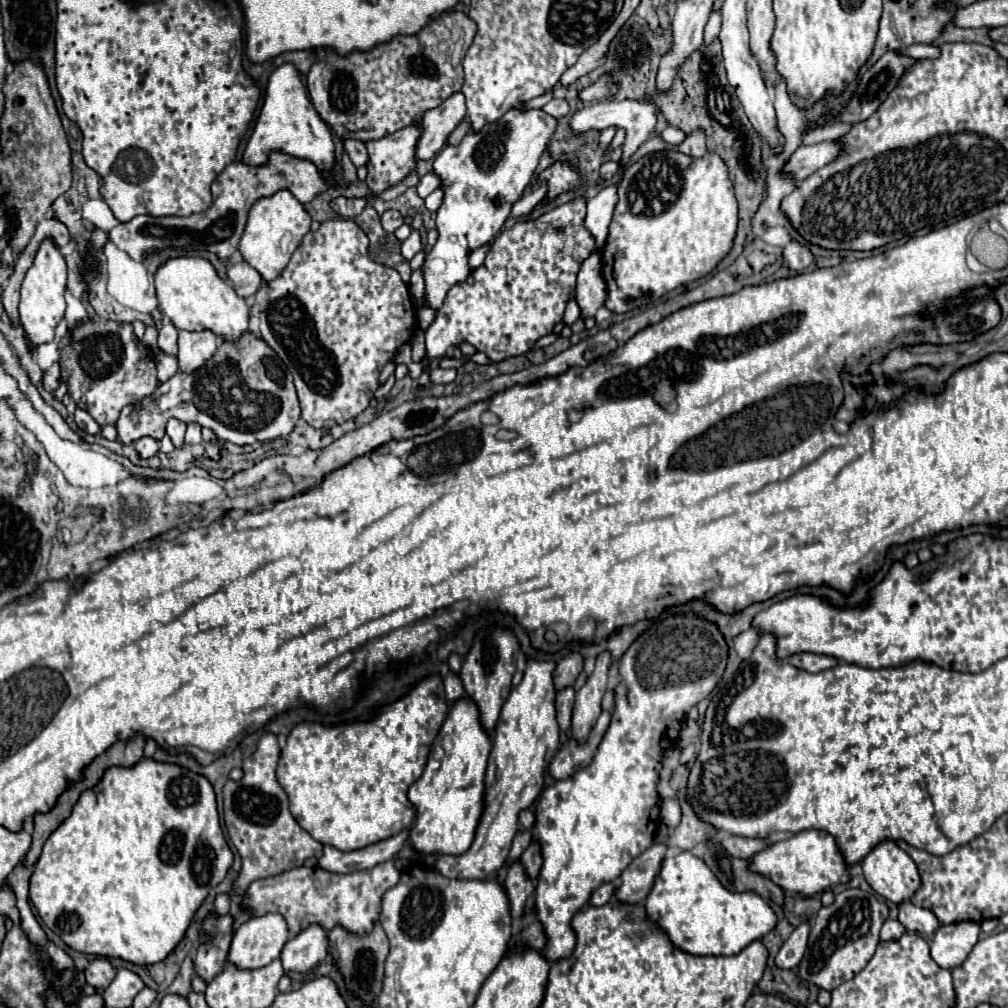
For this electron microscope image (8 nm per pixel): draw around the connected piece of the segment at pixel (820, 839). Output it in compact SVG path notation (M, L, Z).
M800 831L790 835L788 839L776 841L768 845L764 851L758 851L748 859L748 867L752 871L760 871L760 875L768 875L772 883L782 887L788 893L798 893L802 897L814 897L836 883L846 883L850 879L850 869L846 867L836 841L826 831Z

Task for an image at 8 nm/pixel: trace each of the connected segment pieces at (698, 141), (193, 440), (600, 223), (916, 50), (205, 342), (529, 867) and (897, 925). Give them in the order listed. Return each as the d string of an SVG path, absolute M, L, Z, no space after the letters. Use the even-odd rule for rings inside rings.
M694 131L690 133L678 147L684 155L690 155L692 159L700 159L704 157L708 151L706 151L706 145L704 145L704 133L702 131Z
M188 423L188 429L186 429L186 439L184 439L188 445L196 445L196 443L202 443L202 427L198 423Z
M610 185L610 187L604 187L586 205L588 211L586 211L584 225L586 225L586 229L592 233L592 237L596 241L596 251L600 251L604 241L606 241L608 225L610 225L610 219L612 219L612 211L616 207L616 199L618 199L616 185Z
M910 45L910 47L904 47L896 53L898 55L908 55L912 59L934 59L934 57L938 57L940 49L936 45Z
M178 331L178 363L180 371L192 373L206 363L216 351L218 337L212 331Z
M530 843L530 847L522 853L520 857L520 863L524 863L524 869L526 869L526 875L528 879L536 879L538 873L540 873L540 867L542 867L542 855L540 855L540 845L538 843Z
M888 919L888 921L884 923L882 931L880 931L880 939L882 939L882 941L896 941L896 939L900 939L904 933L906 933L906 929L902 927L900 921Z

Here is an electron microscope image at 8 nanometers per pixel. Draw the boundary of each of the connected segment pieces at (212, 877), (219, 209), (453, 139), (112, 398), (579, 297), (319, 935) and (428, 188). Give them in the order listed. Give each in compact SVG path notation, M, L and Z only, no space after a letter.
M140 759L130 769L110 767L94 789L88 789L80 795L78 803L72 809L72 815L44 843L42 855L34 865L34 873L30 877L30 901L36 907L40 919L46 923L46 927L52 929L68 947L82 953L102 955L102 957L120 957L136 965L152 965L152 963L164 961L174 951L174 947L182 941L182 937L186 935L192 923L194 913L204 903L210 889L216 887L226 877L230 865L232 865L232 851L222 835L218 811L216 811L216 797L208 779L202 775L190 773L178 765L158 763L154 759Z
M272 151L268 155L268 161L260 167L234 161L212 183L214 203L210 209L202 213L194 213L190 217L138 215L128 223L118 223L110 231L110 241L116 243L116 247L120 247L124 253L128 253L128 257L136 261L142 261L144 251L154 251L164 247L182 247L188 253L212 251L220 259L230 261L242 237L252 203L258 201L260 197L272 195L278 189L288 189L296 195L296 199L308 203L310 199L314 199L314 195L326 191L328 183L318 175L318 169L310 159L296 159L294 155L284 155L280 151Z
M464 119L464 121L456 127L456 131L452 131L452 135L448 137L448 145L460 143L460 139L464 139L468 133L470 133L470 131L468 131L468 119Z
M88 321L78 329L70 329L58 347L62 349L62 379L72 387L70 397L78 407L88 411L98 425L114 425L124 405L152 395L158 385L156 363L146 345L132 333L130 323Z
M592 253L588 259L584 259L580 271L578 271L578 283L576 283L576 301L582 309L582 317L592 317L596 311L604 305L606 299L606 285L600 275L600 253Z
M310 925L298 935L290 937L280 953L284 973L292 981L302 981L308 971L322 963L328 955L328 937L320 925Z
M428 173L428 175L420 177L420 181L418 181L418 185L416 185L418 197L420 197L420 199L426 199L438 185L440 185L440 179L438 179L434 173Z

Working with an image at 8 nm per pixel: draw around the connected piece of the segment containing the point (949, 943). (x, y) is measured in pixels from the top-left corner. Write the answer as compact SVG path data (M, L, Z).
M962 921L952 925L942 925L930 943L930 955L942 969L954 969L972 951L980 937L980 925L974 921Z

